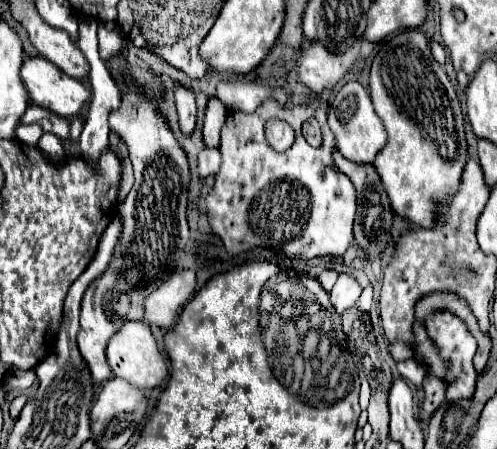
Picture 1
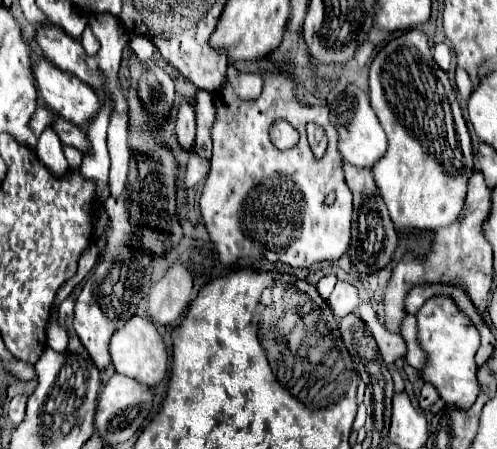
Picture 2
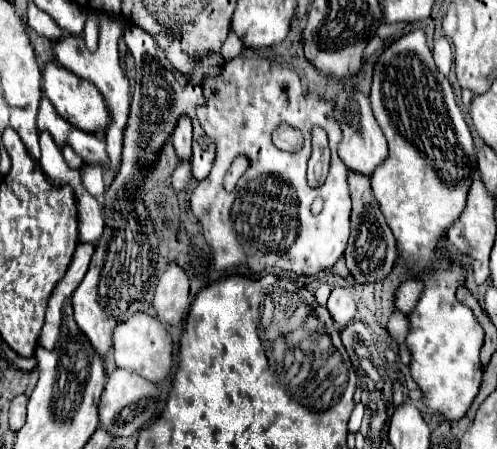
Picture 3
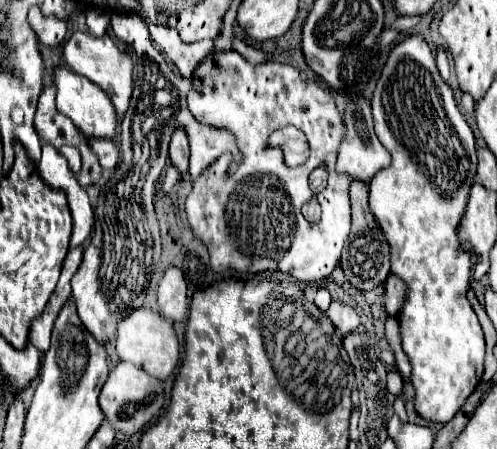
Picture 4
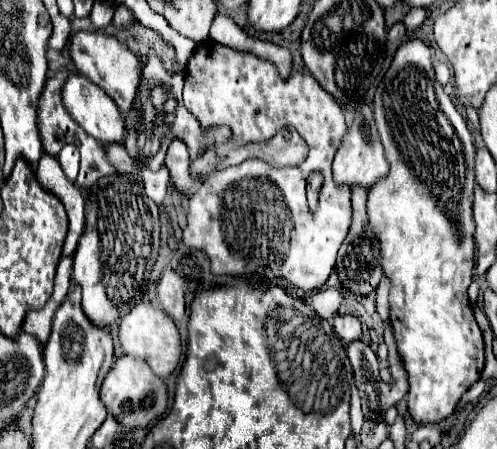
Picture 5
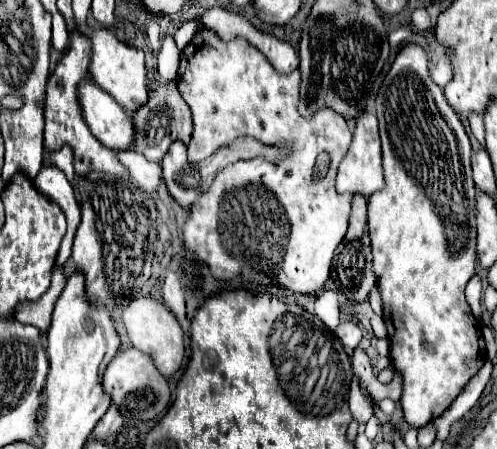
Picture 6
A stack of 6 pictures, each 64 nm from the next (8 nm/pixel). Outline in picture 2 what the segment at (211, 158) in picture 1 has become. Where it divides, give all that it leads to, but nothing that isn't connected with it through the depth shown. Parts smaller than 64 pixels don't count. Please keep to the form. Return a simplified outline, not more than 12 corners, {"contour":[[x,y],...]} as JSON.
{"contour":[[192,154],[184,186],[196,188],[210,170],[210,160]]}

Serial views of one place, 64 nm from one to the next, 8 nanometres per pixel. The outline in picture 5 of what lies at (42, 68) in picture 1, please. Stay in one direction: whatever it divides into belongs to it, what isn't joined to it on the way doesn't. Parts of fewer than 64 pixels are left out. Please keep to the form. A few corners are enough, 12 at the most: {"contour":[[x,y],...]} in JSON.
{"contour":[[82,74],[68,76],[62,104],[94,140],[126,138],[122,112]]}

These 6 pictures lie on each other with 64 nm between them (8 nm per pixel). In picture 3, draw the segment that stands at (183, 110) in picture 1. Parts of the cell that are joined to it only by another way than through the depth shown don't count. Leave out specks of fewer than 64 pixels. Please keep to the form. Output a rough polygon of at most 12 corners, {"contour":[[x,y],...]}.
{"contour":[[192,120],[176,124],[172,140],[178,158],[192,156]]}

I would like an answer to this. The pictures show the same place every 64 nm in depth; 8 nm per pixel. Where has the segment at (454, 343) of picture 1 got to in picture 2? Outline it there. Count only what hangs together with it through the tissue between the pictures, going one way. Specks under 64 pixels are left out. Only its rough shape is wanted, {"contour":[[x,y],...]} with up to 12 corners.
{"contour":[[450,298],[416,314],[422,378],[446,404],[478,396],[478,330]]}

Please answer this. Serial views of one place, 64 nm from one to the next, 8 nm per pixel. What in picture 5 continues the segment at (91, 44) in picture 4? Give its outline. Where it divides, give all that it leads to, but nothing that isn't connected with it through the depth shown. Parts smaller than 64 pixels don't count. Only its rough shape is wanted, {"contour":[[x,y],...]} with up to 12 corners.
{"contour":[[76,32],[68,56],[122,112],[140,82],[132,50],[102,32]]}

